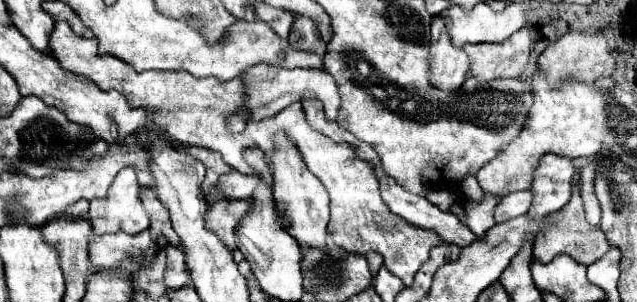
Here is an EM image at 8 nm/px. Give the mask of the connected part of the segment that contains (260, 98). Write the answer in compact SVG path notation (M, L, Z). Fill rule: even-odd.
M255 65L239 75L245 83L245 103L243 109L231 117L229 121L229 131L243 131L247 117L251 121L261 121L265 117L271 117L285 109L287 105L303 99L319 99L325 107L325 115L329 121L337 119L337 109L339 109L339 91L335 85L335 79L319 69L283 69L275 65Z

